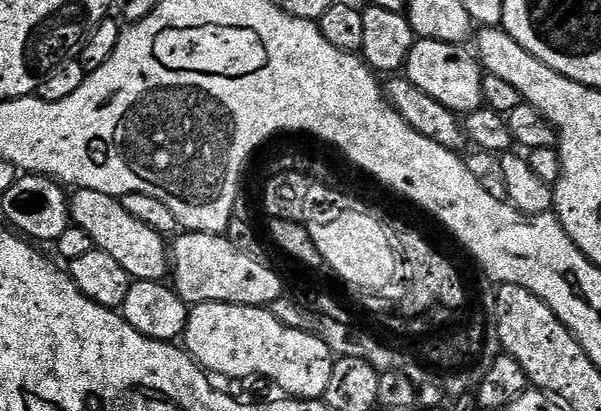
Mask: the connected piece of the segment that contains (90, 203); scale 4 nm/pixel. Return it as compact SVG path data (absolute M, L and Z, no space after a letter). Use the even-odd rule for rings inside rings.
M79 188L70 196L70 218L73 224L80 226L80 230L89 234L95 248L104 250L104 254L109 254L117 264L124 266L124 270L128 270L131 281L167 279L172 268L167 237L140 222L140 218L128 214L119 197L100 194L100 190Z

